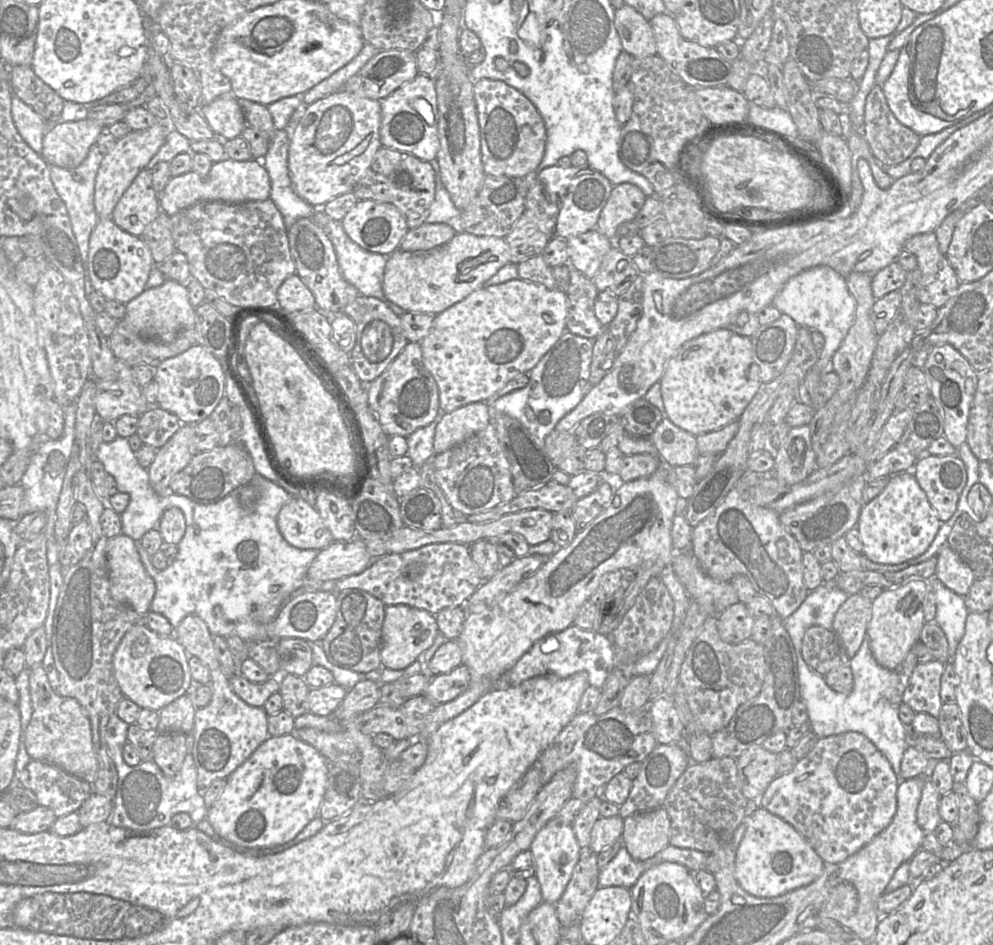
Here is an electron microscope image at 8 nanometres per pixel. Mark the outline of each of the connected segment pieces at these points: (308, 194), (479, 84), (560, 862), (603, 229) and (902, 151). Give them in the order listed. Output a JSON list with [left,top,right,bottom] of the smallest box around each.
[[288,91,382,208],[473,81,546,177],[530,818,581,905],[596,183,646,241],[862,85,921,165]]

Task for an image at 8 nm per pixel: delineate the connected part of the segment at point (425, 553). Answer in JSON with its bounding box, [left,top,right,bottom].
[316,543,483,615]

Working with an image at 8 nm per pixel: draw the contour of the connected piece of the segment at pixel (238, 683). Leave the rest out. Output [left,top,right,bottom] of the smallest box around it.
[229,673,279,707]

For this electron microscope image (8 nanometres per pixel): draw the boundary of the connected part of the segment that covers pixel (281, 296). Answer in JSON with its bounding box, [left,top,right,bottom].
[277,273,316,312]

